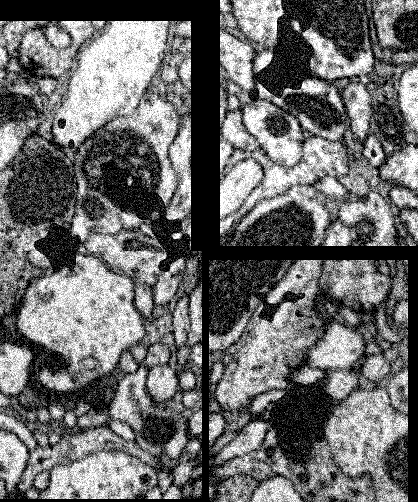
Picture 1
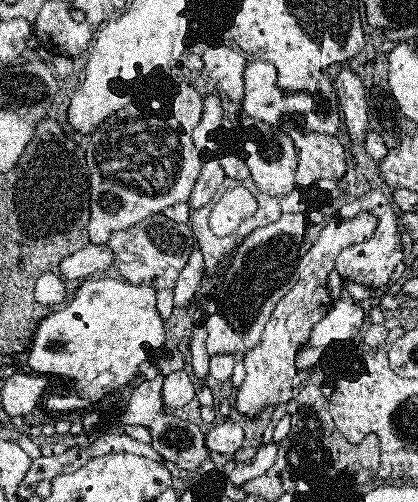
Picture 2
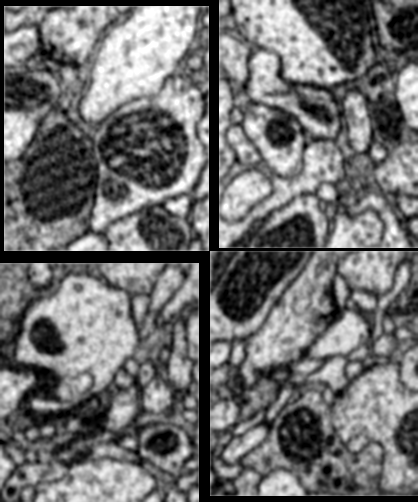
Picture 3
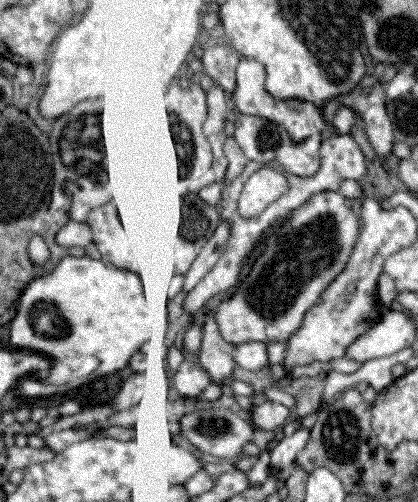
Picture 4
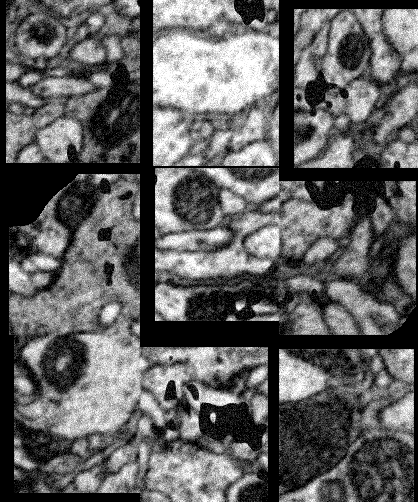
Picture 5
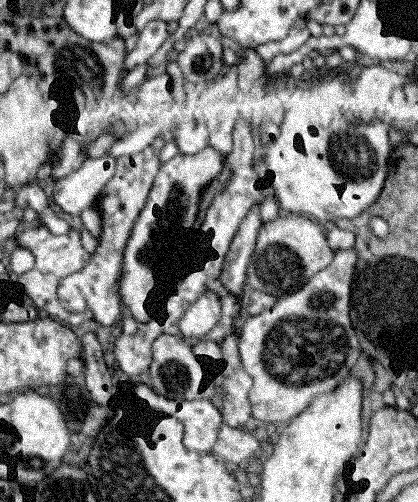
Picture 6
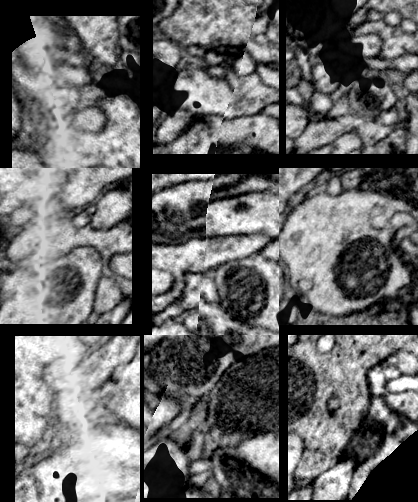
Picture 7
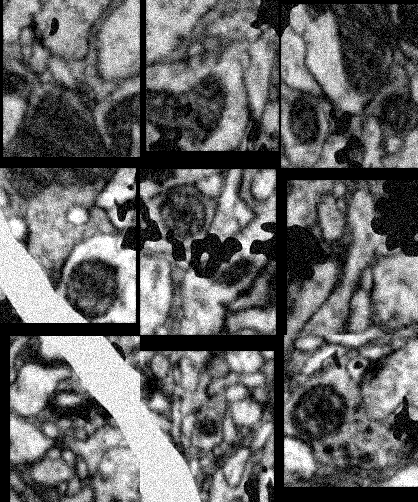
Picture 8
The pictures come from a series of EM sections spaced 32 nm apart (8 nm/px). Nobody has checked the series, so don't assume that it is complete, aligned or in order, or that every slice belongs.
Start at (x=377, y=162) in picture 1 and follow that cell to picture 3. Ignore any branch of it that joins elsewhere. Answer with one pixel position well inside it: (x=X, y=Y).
(x=376, y=152)

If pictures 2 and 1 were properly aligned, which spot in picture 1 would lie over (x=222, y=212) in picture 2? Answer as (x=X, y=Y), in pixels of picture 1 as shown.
(x=227, y=189)

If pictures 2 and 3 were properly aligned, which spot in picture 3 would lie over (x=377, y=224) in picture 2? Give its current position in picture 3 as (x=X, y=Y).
(x=379, y=227)

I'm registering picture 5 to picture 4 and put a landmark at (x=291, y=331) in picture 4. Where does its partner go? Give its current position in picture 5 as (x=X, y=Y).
(x=163, y=360)

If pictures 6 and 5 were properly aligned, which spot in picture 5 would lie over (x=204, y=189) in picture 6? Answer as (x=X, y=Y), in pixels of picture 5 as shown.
(x=180, y=292)

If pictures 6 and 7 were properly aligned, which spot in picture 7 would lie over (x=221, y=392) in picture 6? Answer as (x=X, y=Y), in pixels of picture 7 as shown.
(x=102, y=343)

